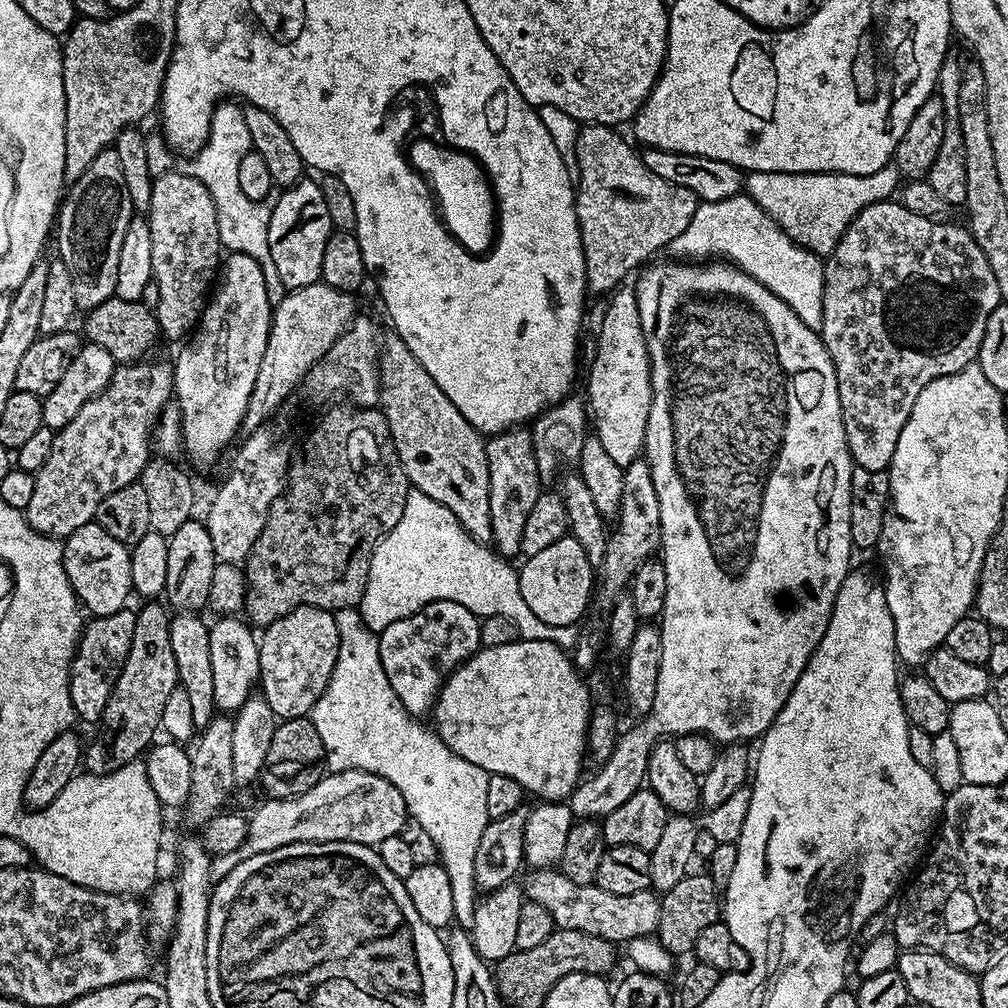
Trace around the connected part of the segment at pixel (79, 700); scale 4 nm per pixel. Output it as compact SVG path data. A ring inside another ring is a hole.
M125 606L114 614L92 616L83 625L80 641L76 644L76 653L70 666L70 702L79 719L99 722L104 719L110 694L120 677L126 654L130 654L130 642L134 642L134 622L136 612Z

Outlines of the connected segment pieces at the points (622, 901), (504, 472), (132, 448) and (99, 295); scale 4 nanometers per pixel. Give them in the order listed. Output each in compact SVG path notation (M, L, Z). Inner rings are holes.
M536 870L531 875L528 884L526 883L527 899L546 906L557 928L582 930L582 934L598 934L598 938L606 938L613 942L627 942L639 936L651 936L657 931L661 897L655 891L649 890L638 894L609 894L608 891L598 887L595 882L591 884L570 882L570 878L566 878L559 870Z
M524 426L507 428L504 432L489 435L484 449L488 455L490 474L488 489L490 490L492 544L495 551L505 558L519 557L526 518L530 518L530 510L534 510L534 502L538 502L542 491L542 479L532 445L532 433Z
M149 359L147 362L137 362L135 364L122 364L112 373L110 382L105 386L102 392L99 392L94 398L90 398L90 402L86 402L86 406L82 406L82 410L78 410L78 414L74 414L74 418L70 418L70 422L66 422L66 426L59 429L52 437L52 445L50 446L50 454L46 457L44 465L34 473L36 481L34 482L34 495L30 497L30 506L26 509L28 518L28 527L38 530L44 536L55 536L57 538L67 538L74 530L78 530L78 526L86 526L93 523L98 510L98 502L102 502L102 498L106 498L106 494L114 494L114 490L122 490L122 486L137 483L142 474L142 470L148 465L150 453L153 451L153 436L156 421L160 419L160 411L167 406L174 396L174 368L171 363L159 364L158 361Z
M115 147L102 150L90 166L82 174L82 178L71 181L66 195L59 206L58 219L54 225L54 242L58 251L58 259L70 270L70 282L74 282L74 298L77 309L87 310L102 306L116 294L118 282L118 253L122 251L122 238L126 238L126 230L134 219L134 209L130 202L130 194L126 194L126 182L122 178L122 166L118 163Z

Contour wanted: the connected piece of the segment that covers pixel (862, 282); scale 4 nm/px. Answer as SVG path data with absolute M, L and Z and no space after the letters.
M895 199L879 200L866 206L850 222L850 226L842 234L838 246L828 253L824 260L824 297L822 298L822 326L818 330L834 362L834 370L838 378L838 402L842 410L842 422L846 430L846 442L852 455L853 465L866 470L885 471L894 458L894 446L898 446L898 434L902 434L902 426L910 418L910 410L914 410L914 402L918 402L918 394L943 376L961 372L967 364L979 357L982 346L982 334L986 334L986 321L990 314L1002 301L998 290L998 278L994 278L994 270L990 270L990 262L986 262L986 254L982 254L982 246L974 242L971 232L963 223L947 224L947 219L931 220L922 214L914 214L914 210L906 210L906 206Z

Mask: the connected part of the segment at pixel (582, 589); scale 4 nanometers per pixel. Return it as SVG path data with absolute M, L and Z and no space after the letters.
M563 536L558 542L546 546L546 550L527 557L523 562L525 564L519 565L518 571L526 606L530 606L530 610L534 610L534 614L550 626L579 625L585 619L594 596L594 569L586 558L586 550L582 550L575 536Z

